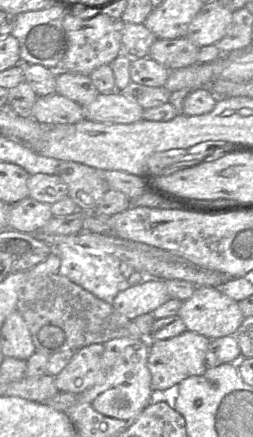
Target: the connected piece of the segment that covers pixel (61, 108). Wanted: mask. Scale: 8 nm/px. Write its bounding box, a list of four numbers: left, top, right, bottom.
[30,93,86,125]

